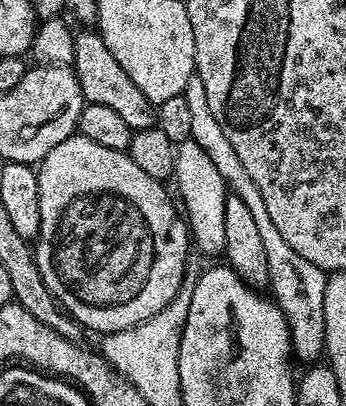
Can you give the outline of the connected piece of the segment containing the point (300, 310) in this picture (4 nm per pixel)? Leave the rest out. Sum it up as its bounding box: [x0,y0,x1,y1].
[183,74,327,364]

